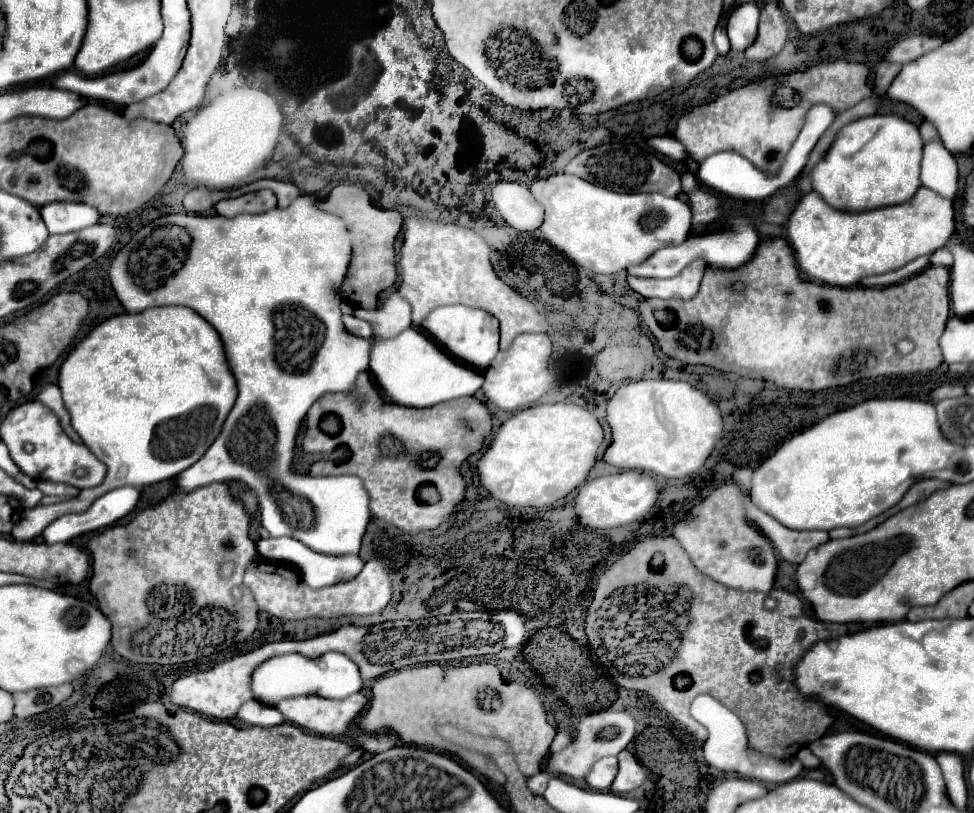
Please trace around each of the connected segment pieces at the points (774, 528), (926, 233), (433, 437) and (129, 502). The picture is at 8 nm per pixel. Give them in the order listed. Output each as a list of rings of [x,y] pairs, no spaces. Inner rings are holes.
[[[746,504],[746,512],[748,518],[756,522],[758,528],[762,528],[762,532],[772,540],[778,554],[792,564],[800,564],[812,548],[828,542],[828,532],[790,530],[782,526],[778,520],[774,520],[772,516],[768,516],[766,512],[762,512],[760,508],[756,508],[754,504]]]
[[[920,188],[916,196],[904,204],[896,206],[884,206],[876,210],[866,210],[866,212],[844,212],[828,206],[818,192],[806,194],[796,210],[792,212],[788,220],[788,242],[794,250],[796,262],[800,270],[812,280],[828,286],[840,286],[848,288],[858,284],[864,276],[870,274],[884,274],[896,268],[902,268],[904,264],[912,262],[918,256],[936,252],[938,248],[944,246],[948,236],[954,232],[954,208],[950,200],[944,200],[942,196],[936,196],[936,192],[928,188]]]
[[[368,372],[358,376],[358,392],[366,404],[358,404],[352,396],[326,394],[308,410],[308,430],[302,448],[304,452],[322,454],[322,458],[312,464],[310,474],[358,476],[370,496],[372,514],[408,536],[438,528],[464,500],[466,484],[460,466],[468,456],[486,448],[484,442],[492,430],[490,410],[474,396],[432,408],[408,408],[384,402]],[[422,484],[434,484],[440,492],[440,502],[420,504],[416,490]]]
[[[132,486],[116,488],[116,490],[100,496],[98,500],[94,500],[94,504],[86,512],[64,514],[64,516],[56,518],[42,532],[42,536],[44,536],[46,544],[56,544],[56,542],[72,540],[76,536],[112,526],[114,522],[128,516],[138,506],[140,498],[142,498],[140,488],[132,488]]]

